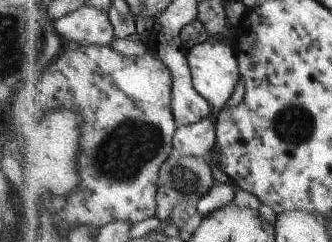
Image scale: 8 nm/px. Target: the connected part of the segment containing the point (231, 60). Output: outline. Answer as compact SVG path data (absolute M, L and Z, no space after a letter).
M212 39L190 48L189 61L193 70L194 86L204 98L212 103L214 112L219 114L232 100L232 96L238 88L238 82L240 82L240 78L243 78L237 50L228 43Z

